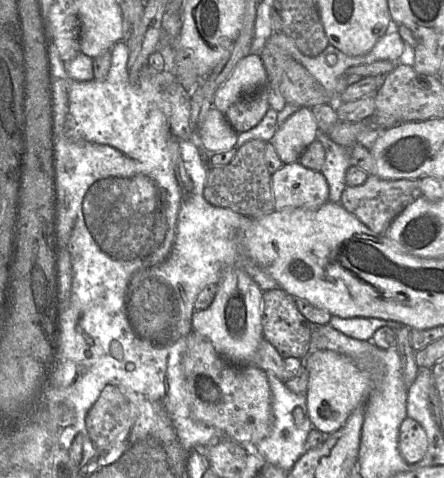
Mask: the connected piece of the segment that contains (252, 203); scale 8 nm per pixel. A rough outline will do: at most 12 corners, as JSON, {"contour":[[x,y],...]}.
{"contour":[[267,142],[209,165],[205,200],[256,219],[275,210]]}

